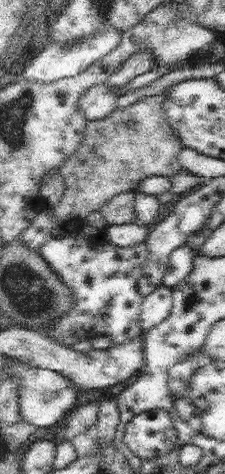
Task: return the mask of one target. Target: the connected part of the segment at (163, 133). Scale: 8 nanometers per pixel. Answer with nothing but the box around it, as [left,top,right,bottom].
[53,89,185,223]

